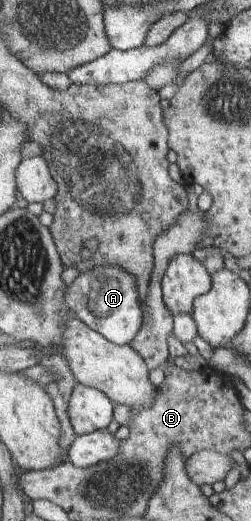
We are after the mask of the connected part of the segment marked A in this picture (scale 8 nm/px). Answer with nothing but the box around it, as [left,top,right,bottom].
[67,262,144,346]

